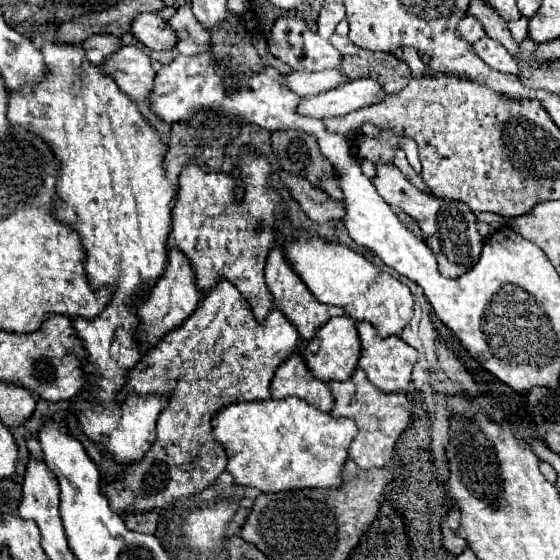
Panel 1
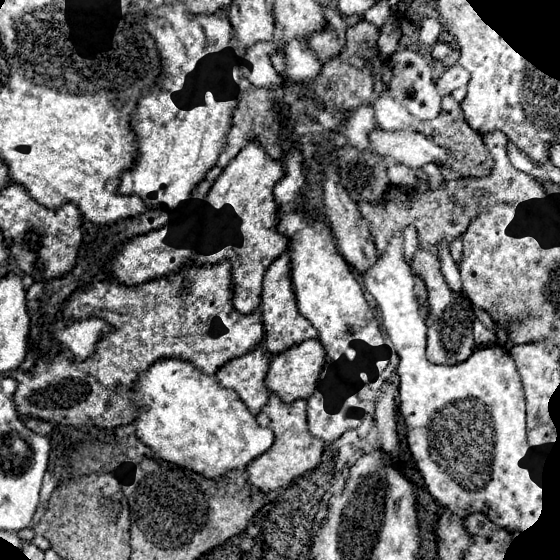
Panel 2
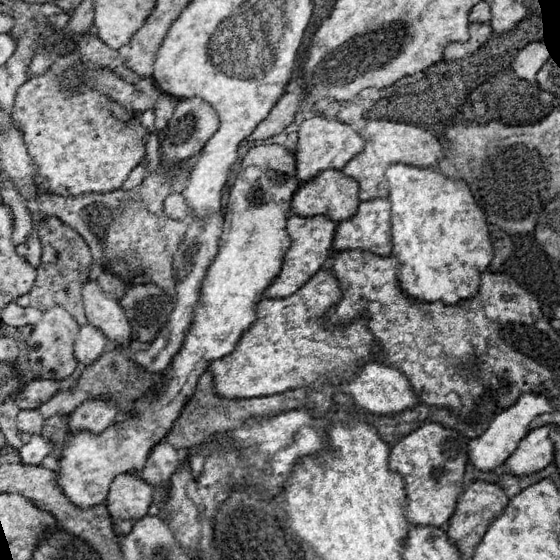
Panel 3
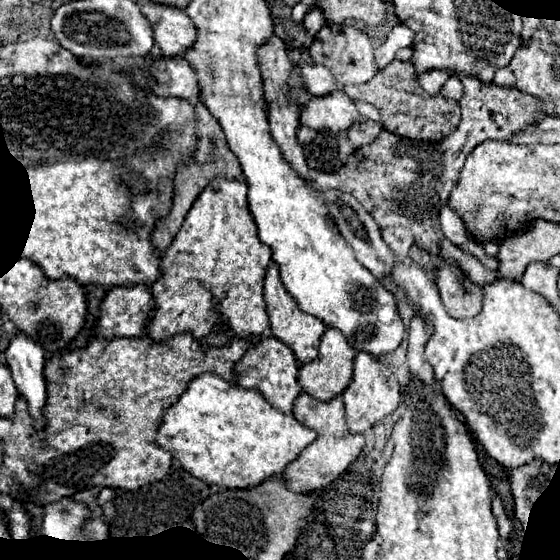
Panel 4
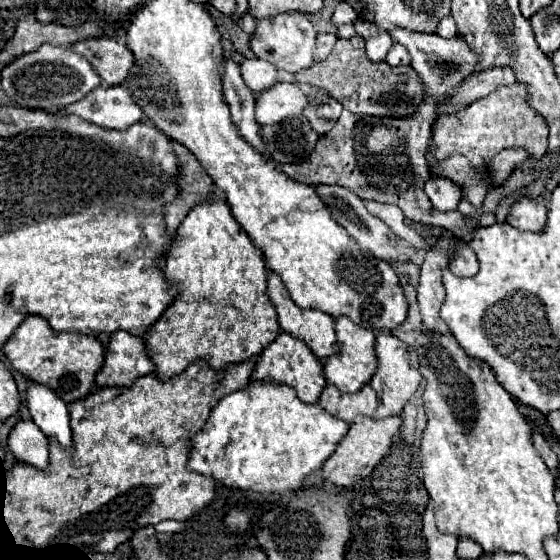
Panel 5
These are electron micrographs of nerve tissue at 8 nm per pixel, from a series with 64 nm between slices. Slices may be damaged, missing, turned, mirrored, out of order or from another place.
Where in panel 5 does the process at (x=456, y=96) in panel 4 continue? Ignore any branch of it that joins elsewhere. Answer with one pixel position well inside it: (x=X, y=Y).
(x=399, y=57)

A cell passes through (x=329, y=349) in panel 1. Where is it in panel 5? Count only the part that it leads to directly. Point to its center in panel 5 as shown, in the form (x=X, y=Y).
(x=355, y=363)

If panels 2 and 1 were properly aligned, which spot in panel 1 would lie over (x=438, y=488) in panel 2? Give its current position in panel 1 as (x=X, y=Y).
(x=520, y=382)

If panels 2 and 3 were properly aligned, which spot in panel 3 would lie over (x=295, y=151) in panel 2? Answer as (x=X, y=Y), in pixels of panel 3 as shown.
(x=183, y=367)

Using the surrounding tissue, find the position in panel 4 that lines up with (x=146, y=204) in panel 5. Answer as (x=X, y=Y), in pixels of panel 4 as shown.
(x=168, y=175)

